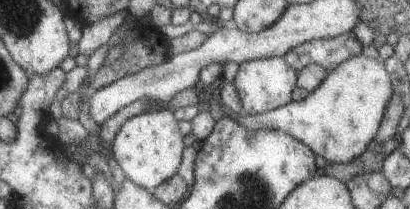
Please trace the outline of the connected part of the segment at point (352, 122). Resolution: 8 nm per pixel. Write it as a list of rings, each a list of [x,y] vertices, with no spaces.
[[[362,53],[357,57],[351,57],[338,65],[334,70],[328,72],[325,81],[312,91],[305,99],[298,102],[289,102],[277,109],[255,115],[237,115],[235,121],[243,125],[249,131],[259,131],[265,129],[279,129],[289,133],[291,137],[307,145],[316,155],[326,159],[328,163],[349,163],[363,155],[367,151],[369,144],[376,139],[379,126],[381,125],[387,103],[393,97],[393,85],[391,77],[384,62],[380,58],[370,58]]]

